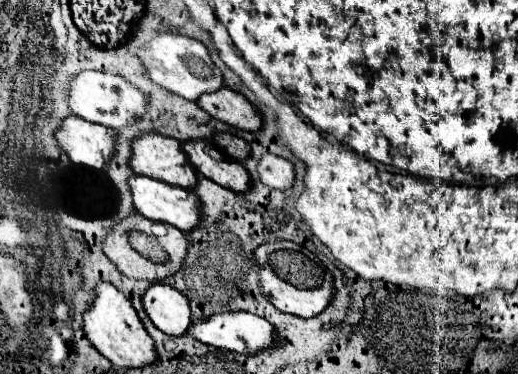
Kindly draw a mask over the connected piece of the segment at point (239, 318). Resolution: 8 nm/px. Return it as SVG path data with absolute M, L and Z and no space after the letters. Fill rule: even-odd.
M244 311L220 313L220 315L212 315L206 321L194 321L194 325L188 329L188 335L202 343L214 345L218 349L228 349L242 355L254 355L254 353L272 349L276 343L276 327L266 319L252 313L244 313Z

